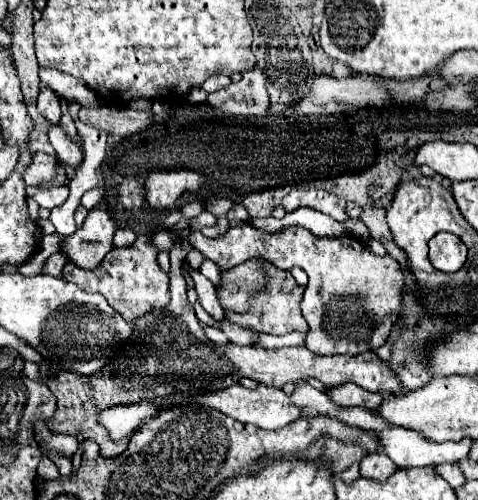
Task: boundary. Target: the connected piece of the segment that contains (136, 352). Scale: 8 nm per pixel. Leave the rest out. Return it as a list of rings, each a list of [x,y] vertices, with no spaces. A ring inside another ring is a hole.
[[[181,240],[177,248],[169,250],[171,268],[169,268],[169,294],[171,302],[167,308],[159,308],[135,322],[135,336],[127,350],[117,354],[111,364],[107,364],[99,374],[87,378],[75,372],[57,372],[57,380],[49,380],[47,386],[57,398],[57,412],[49,420],[51,432],[57,434],[73,434],[83,436],[99,444],[101,454],[113,458],[121,454],[129,438],[123,444],[111,442],[107,432],[99,428],[95,412],[99,408],[107,408],[111,404],[133,404],[135,400],[151,400],[159,396],[167,396],[171,392],[211,392],[217,388],[227,388],[237,384],[239,378],[251,378],[269,388],[281,388],[287,382],[305,382],[309,378],[317,378],[327,386],[337,386],[343,382],[355,382],[357,386],[369,392],[391,392],[401,394],[405,386],[397,380],[393,370],[385,360],[381,360],[375,352],[363,352],[359,356],[317,356],[309,352],[305,346],[295,348],[279,348],[279,350],[263,350],[257,346],[219,346],[211,342],[193,308],[187,304],[187,286],[181,270],[183,256],[191,250],[189,240]]]

